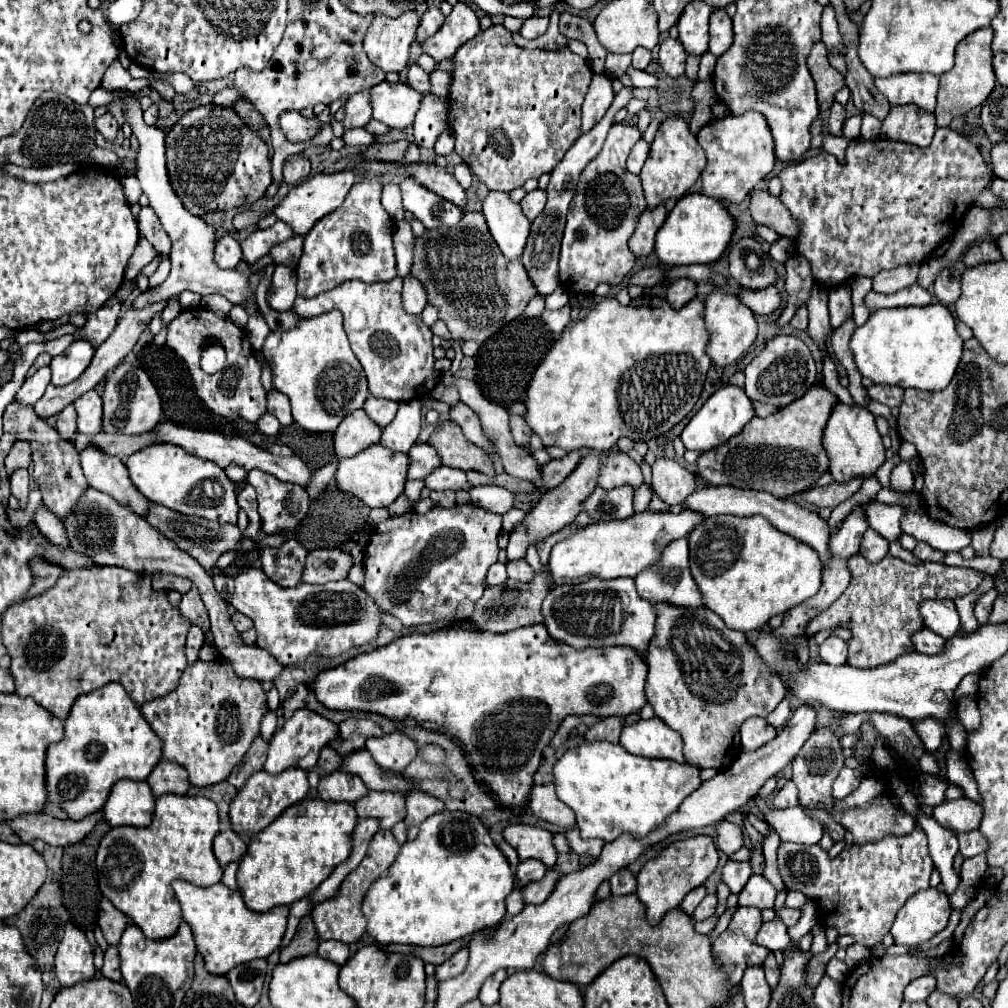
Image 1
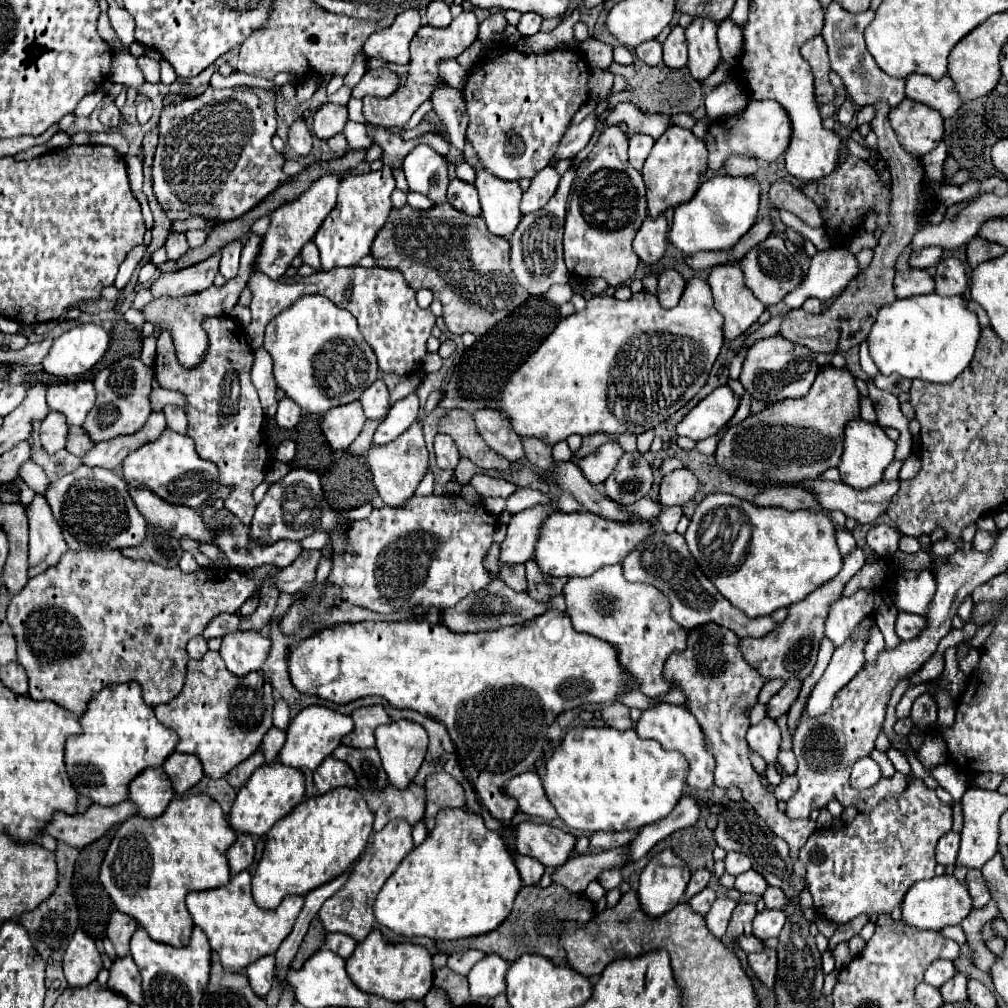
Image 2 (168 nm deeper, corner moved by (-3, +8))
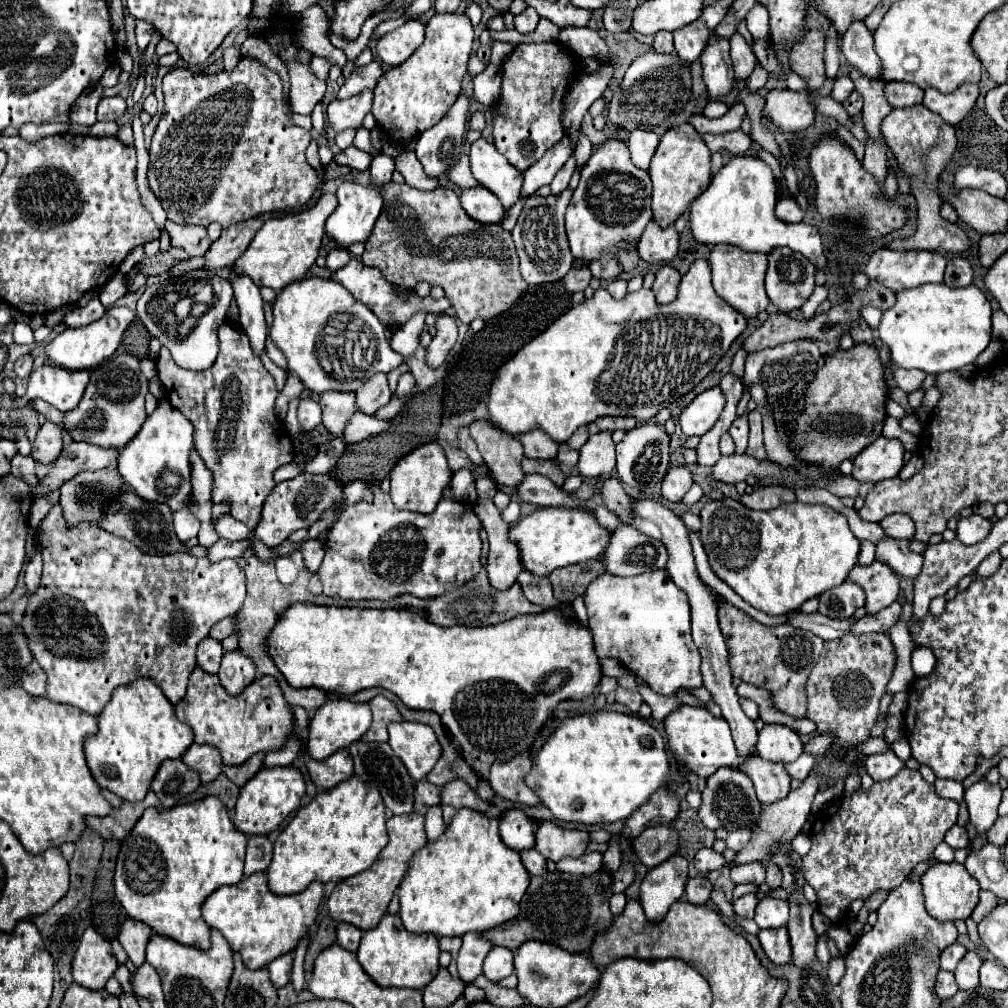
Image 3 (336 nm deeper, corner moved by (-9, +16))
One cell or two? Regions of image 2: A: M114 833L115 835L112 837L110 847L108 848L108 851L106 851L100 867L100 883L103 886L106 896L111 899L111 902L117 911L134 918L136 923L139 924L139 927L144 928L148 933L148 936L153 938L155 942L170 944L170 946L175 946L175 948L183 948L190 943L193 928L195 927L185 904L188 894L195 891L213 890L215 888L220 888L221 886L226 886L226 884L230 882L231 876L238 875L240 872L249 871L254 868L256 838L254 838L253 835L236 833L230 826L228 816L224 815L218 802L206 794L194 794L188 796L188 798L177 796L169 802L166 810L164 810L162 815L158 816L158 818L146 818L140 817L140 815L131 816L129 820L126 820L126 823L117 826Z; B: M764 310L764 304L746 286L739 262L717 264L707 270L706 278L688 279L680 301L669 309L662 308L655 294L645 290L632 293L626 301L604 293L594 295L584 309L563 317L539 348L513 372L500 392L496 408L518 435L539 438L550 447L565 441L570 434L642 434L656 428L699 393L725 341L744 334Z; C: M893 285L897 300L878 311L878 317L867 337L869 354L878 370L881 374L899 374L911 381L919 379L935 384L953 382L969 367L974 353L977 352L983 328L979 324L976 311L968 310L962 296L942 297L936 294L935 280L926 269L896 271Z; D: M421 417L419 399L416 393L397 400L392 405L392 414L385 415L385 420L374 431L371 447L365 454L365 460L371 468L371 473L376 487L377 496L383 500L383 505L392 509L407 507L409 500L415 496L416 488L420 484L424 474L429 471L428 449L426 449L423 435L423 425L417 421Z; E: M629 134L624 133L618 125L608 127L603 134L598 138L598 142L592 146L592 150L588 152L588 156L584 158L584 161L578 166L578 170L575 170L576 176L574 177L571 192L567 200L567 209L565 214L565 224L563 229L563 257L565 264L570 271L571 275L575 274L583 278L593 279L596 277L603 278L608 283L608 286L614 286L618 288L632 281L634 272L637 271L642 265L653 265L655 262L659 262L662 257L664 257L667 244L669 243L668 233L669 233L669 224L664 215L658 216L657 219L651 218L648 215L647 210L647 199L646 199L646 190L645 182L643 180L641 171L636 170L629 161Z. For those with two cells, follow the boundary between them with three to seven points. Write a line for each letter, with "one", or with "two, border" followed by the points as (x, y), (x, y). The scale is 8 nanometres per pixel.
A: two, border (237, 833), (235, 840), (229, 846), (226, 853), (231, 875)
B: two, border (706, 278), (711, 292), (713, 308), (723, 319), (723, 335), (725, 340)
C: two, border (935, 291), (916, 295), (897, 299)
D: two, border (416, 421), (389, 442), (381, 445), (371, 445)
E: two, border (649, 215), (643, 220), (631, 241), (631, 246), (640, 264)

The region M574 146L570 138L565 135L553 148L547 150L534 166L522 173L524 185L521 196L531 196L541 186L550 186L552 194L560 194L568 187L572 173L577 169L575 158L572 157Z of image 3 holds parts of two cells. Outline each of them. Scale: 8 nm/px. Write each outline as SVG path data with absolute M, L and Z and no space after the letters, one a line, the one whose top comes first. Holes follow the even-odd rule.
M567 135L563 136L559 143L547 150L541 160L522 173L524 185L522 185L521 196L530 197L541 186L550 184L558 170L572 157L574 150L570 138Z
M571 157L564 166L558 170L556 176L554 176L552 182L549 184L553 195L560 194L565 188L569 188L568 183L570 182L570 178L575 169L577 169L576 160Z

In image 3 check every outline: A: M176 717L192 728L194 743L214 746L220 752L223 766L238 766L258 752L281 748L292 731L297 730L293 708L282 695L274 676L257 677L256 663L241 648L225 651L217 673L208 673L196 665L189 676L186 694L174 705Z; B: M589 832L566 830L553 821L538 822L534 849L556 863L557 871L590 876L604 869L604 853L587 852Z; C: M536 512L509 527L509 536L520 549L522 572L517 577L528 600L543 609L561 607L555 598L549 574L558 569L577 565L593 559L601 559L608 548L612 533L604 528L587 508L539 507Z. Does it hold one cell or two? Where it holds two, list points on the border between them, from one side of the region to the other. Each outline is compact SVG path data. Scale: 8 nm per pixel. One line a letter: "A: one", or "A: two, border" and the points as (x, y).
A: two, border (217, 672), (221, 685), (232, 694), (240, 692), (256, 676)
B: two, border (585, 850), (577, 856), (565, 856), (556, 863)
C: two, border (523, 569), (538, 576), (548, 577)

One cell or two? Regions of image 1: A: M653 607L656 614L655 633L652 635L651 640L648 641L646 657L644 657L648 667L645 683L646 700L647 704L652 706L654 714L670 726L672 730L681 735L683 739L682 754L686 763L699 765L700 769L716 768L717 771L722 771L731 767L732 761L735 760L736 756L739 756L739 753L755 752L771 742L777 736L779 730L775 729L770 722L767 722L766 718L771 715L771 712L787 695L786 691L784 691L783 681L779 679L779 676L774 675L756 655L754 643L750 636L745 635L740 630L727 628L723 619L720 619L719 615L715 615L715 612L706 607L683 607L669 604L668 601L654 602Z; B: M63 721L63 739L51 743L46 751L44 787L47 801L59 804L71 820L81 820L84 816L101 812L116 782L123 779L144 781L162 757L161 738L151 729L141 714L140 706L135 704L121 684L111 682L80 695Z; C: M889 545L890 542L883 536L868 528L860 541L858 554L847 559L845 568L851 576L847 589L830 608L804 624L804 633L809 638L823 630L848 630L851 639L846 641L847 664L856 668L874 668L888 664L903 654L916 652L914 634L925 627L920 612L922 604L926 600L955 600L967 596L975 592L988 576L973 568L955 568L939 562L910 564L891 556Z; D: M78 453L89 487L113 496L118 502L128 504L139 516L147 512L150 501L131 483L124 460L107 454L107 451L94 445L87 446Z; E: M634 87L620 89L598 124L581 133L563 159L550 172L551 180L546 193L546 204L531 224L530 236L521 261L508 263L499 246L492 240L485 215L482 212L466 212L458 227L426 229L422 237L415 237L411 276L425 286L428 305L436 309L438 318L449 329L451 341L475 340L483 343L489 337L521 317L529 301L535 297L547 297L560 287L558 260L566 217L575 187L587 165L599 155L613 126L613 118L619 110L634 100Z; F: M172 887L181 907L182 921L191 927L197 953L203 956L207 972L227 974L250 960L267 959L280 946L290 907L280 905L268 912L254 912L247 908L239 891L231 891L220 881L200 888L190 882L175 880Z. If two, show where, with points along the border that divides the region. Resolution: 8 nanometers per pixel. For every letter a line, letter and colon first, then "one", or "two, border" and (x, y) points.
A: two, border (765, 719), (759, 716), (752, 716), (739, 727), (739, 748), (742, 752)
B: one
C: two, border (858, 552), (871, 563), (877, 562), (887, 552)
D: one
E: two, border (521, 261), (531, 279), (540, 296)
F: one

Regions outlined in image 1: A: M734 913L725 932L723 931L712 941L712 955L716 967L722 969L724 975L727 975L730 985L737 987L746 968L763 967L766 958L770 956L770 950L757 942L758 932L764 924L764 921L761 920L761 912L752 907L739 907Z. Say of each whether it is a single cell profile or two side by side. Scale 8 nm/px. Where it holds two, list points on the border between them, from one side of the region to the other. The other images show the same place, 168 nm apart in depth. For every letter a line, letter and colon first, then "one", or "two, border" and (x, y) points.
A: one

